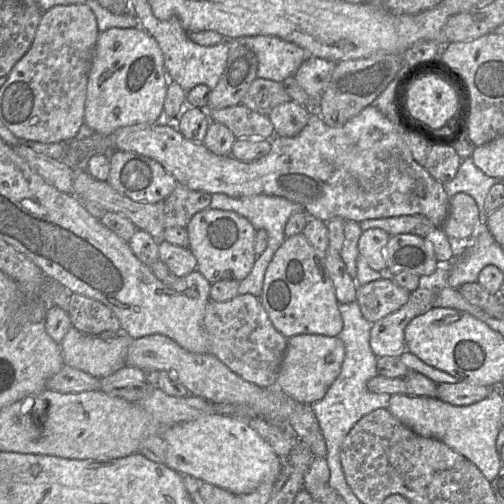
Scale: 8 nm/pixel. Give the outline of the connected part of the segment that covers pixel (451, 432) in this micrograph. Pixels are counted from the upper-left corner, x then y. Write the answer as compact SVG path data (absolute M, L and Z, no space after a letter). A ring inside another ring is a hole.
M493 389L485 399L467 406L455 406L438 398L390 394L388 410L401 423L423 437L436 438L475 464L491 482L502 468L496 439L502 426L502 389Z

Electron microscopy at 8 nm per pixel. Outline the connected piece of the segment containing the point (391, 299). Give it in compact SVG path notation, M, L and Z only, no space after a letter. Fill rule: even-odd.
M386 277L358 285L356 301L364 318L375 323L399 310L410 297L410 292L397 285L392 277Z

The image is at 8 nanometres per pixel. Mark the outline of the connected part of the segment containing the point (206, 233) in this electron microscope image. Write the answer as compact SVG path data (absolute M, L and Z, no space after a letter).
M207 208L196 213L186 227L189 249L197 260L197 270L211 283L233 278L242 281L251 272L257 256L254 251L256 230L243 216Z

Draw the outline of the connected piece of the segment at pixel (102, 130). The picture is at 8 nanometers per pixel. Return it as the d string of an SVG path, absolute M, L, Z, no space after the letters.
M110 28L100 32L87 81L84 124L96 134L108 135L122 127L160 122L170 82L162 51L144 29Z

